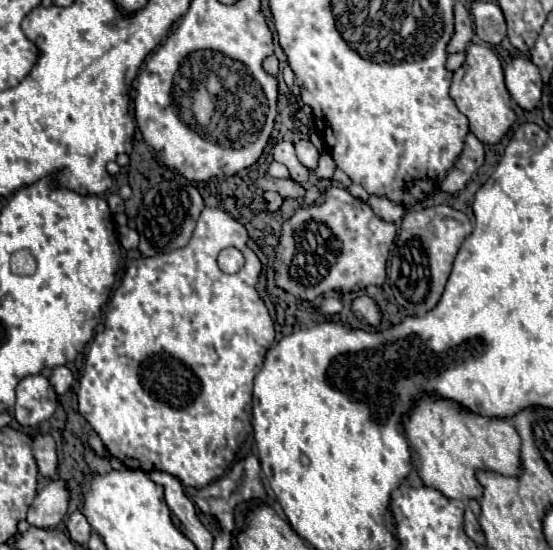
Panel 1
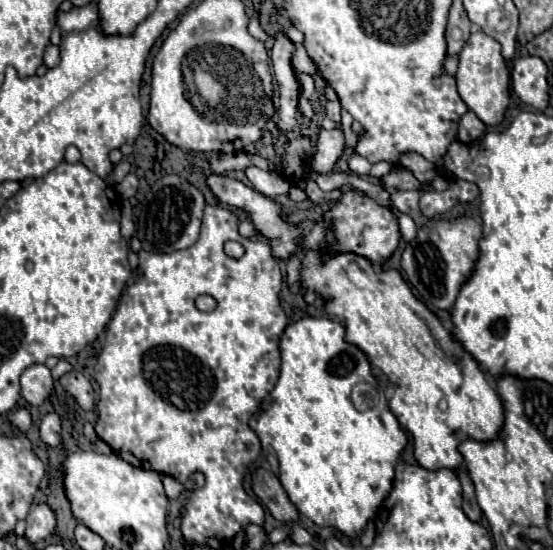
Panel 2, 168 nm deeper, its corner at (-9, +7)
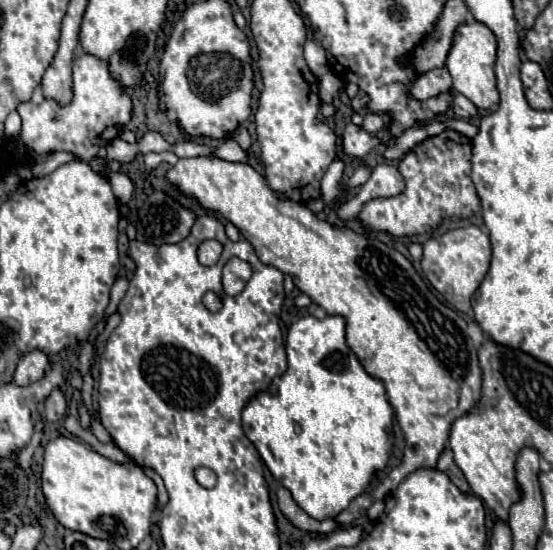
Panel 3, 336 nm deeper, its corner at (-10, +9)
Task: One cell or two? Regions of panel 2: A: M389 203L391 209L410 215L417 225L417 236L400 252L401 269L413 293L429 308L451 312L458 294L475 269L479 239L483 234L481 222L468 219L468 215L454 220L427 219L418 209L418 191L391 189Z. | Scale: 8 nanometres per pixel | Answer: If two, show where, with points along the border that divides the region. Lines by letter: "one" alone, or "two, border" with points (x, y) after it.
A: one

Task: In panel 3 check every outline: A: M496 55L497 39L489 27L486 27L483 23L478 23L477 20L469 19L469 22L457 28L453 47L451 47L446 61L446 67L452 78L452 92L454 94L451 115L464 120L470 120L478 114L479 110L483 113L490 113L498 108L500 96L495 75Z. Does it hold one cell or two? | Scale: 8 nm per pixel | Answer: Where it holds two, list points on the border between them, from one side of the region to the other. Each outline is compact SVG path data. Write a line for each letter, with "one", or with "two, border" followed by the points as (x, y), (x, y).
A: two, border (453, 93), (455, 91), (460, 92), (478, 110)

